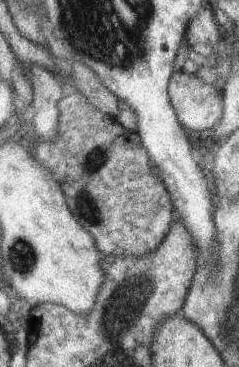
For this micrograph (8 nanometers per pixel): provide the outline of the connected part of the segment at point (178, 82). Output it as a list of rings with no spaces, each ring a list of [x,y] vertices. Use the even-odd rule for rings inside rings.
[[[176,72],[168,82],[168,95],[180,125],[186,131],[209,132],[220,123],[222,92],[194,74]]]

